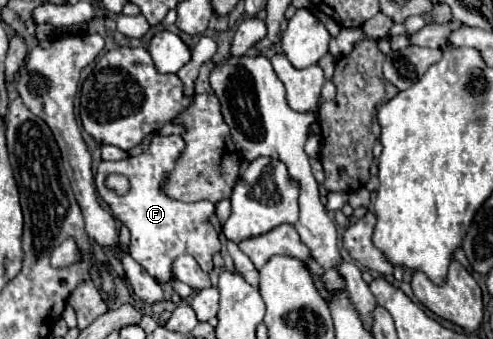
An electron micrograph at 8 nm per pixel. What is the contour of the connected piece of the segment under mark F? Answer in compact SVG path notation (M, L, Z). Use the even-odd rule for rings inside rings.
M155 132L149 142L149 148L143 150L139 156L127 156L117 162L101 162L95 176L99 196L109 204L111 212L131 232L129 254L159 282L169 282L173 278L171 264L179 254L191 254L201 268L213 268L211 258L221 248L217 232L209 224L209 216L215 212L215 204L209 200L181 202L169 198L161 188L161 182L169 178L183 150L185 140L181 136L163 136ZM113 172L123 174L131 182L131 190L125 196L119 196L105 184L105 178Z

